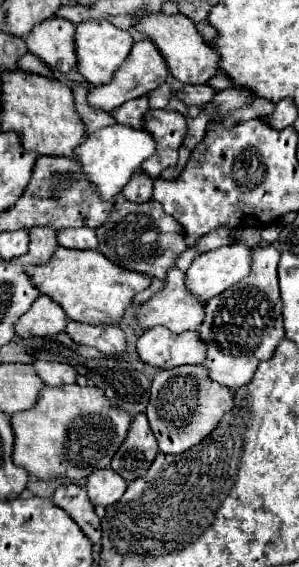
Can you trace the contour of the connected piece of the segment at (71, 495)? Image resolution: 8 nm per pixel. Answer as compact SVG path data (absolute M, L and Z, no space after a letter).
M62 485L56 489L52 503L60 509L64 509L74 521L76 525L82 529L82 533L92 541L92 543L100 543L102 531L100 531L100 519L94 513L94 505L88 501L84 487L80 485Z

